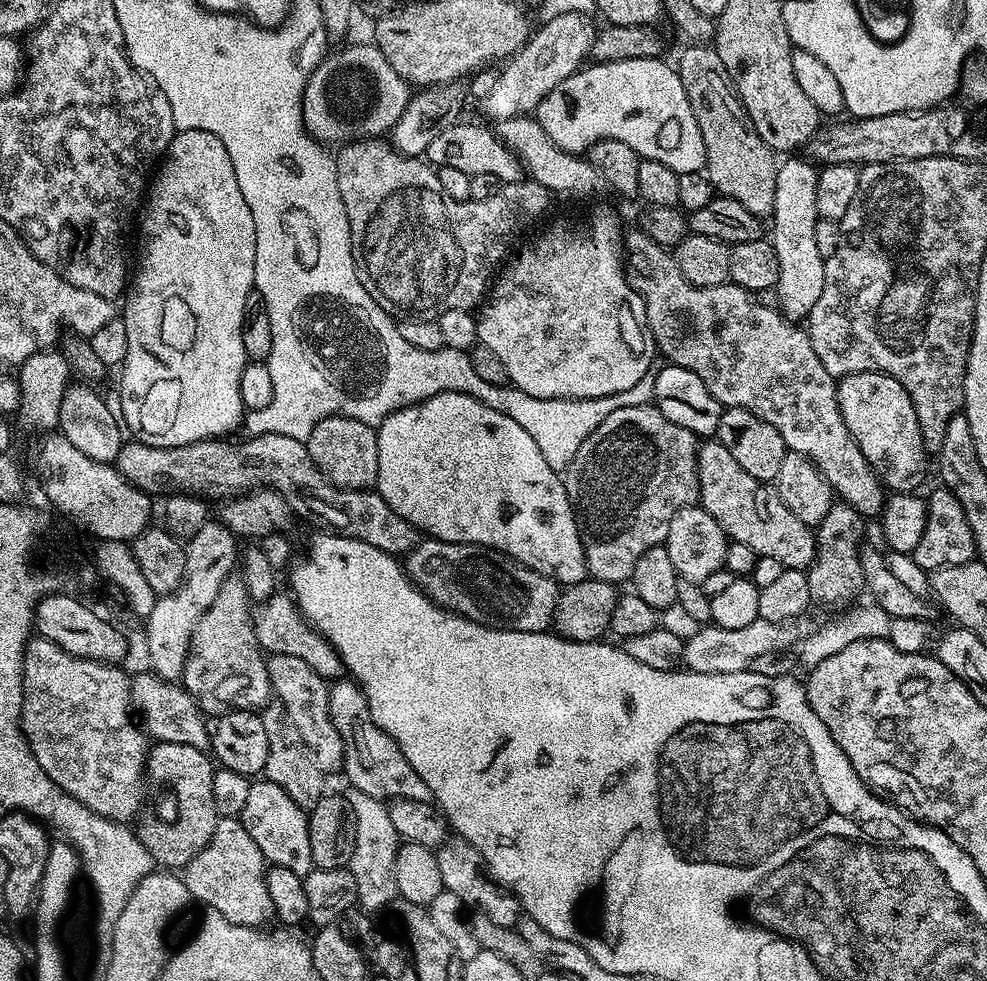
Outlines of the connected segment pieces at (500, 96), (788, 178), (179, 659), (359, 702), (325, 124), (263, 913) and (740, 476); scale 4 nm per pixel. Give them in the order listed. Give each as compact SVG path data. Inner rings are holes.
M575 12L574 14L560 14L543 21L539 25L541 28L537 27L529 36L527 44L499 69L498 86L494 86L494 90L490 90L490 94L486 94L486 98L482 101L485 114L493 122L499 122L515 116L527 116L535 113L542 98L546 98L546 94L550 94L550 90L554 90L554 86L566 82L566 78L579 72L585 61L591 57L598 28L597 25L592 25L588 19L589 17L585 13Z
M796 160L793 164L781 163L777 167L774 210L770 217L770 239L778 254L778 282L774 292L780 295L779 311L793 322L808 317L814 302L818 302L818 297L822 295L824 281L825 260L818 254L818 245L814 239L818 219L818 168L815 163L807 163Z
M207 522L186 540L184 557L186 570L184 580L177 592L157 599L154 610L146 617L148 624L148 660L151 671L163 680L179 681L184 674L184 663L188 651L192 649L194 626L210 610L210 602L218 598L218 590L222 590L222 582L233 575L238 564L237 537L225 524Z
M351 678L337 679L328 689L328 701L330 702L330 718L344 743L344 767L342 772L343 775L348 775L348 780L352 783L351 787L355 791L370 794L370 798L378 798L385 802L395 798L397 800L417 800L427 804L433 803L430 786L426 786L426 782L422 782L422 778L416 773L414 766L410 766L410 762L406 762L406 754L402 754L402 750L394 742L394 738L387 736L372 721L370 706L366 702L363 690L360 689L355 680Z
M369 42L347 44L325 55L308 76L304 91L304 126L310 136L325 146L383 137L402 118L410 99L408 81L386 62L386 54L382 54L379 46ZM316 83L324 91L324 96L317 100Z
M239 819L217 821L211 842L184 867L182 879L195 899L197 896L202 903L208 904L204 906L230 918L230 922L235 924L264 926L268 919L276 916L276 907L268 889L264 855Z
M708 438L703 441L696 449L696 461L698 462L698 482L700 483L700 499L699 507L704 508L710 514L710 518L714 518L714 522L718 522L718 526L722 526L722 530L728 535L731 542L743 542L746 546L750 546L750 550L754 550L757 556L765 556L766 558L774 558L777 562L782 562L782 566L786 568L799 568L806 570L812 565L816 559L818 551L816 546L816 533L809 525L802 522L802 518L798 518L798 514L794 514L794 510L790 510L790 506L786 506L786 502L782 502L780 493L776 491L771 483L754 478L754 474L746 474L746 470L742 470L742 466L738 466L738 461L730 455L730 450L726 450L726 446L722 446L720 441L715 438Z

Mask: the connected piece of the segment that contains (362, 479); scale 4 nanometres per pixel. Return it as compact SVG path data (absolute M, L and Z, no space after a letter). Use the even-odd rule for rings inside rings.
M331 416L314 426L306 441L310 458L335 488L362 492L376 487L378 478L377 429L366 422L345 416Z

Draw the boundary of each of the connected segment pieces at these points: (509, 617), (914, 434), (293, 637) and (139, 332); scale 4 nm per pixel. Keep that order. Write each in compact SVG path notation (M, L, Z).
M424 538L402 563L413 584L447 612L456 612L487 628L519 632L546 632L552 628L561 585L492 548Z
M881 372L850 374L839 377L836 397L846 430L850 430L854 442L858 442L858 450L862 450L885 489L916 492L924 480L924 463L930 459L930 453L924 447L914 402L910 402L910 394L906 394L902 382Z
M276 591L269 600L263 601L255 609L252 621L256 627L256 637L260 647L265 653L273 656L291 654L293 658L302 658L302 662L306 662L310 670L325 678L339 677L345 671L336 647L300 615L300 610L291 595L283 596L283 591Z
M186 130L185 132L177 131L176 135L172 137L167 153L162 160L162 167L155 173L154 179L147 189L146 203L143 205L142 219L139 224L140 236L144 239L144 249L140 252L140 269L137 272L135 269L134 275L131 277L130 291L123 301L125 304L124 313L122 313L122 319L126 326L126 342L128 343L126 358L119 369L121 372L118 393L122 400L123 427L129 428L136 435L133 437L139 443L149 444L151 448L193 444L199 440L227 437L227 432L241 427L246 415L240 383L242 382L242 370L250 361L246 354L246 346L242 346L242 326L244 325L246 298L254 291L256 283L254 274L256 235L254 234L254 214L250 214L250 206L246 206L246 198L242 198L242 190L238 190L238 178L234 178L234 165L230 163L230 154L226 154L226 146L222 146L222 142L218 138L214 138L214 134L210 134L206 130Z

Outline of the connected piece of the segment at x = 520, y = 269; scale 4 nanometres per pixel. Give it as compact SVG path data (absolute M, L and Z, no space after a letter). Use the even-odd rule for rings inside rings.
M606 212L596 215L593 220L588 220L585 224L560 224L557 228L552 228L549 232L534 237L529 244L523 244L519 245L520 253L516 257L513 255L503 265L499 275L495 277L490 288L490 295L479 305L476 322L477 341L486 345L490 350L494 350L494 355L501 360L502 366L506 366L509 381L534 398L558 398L559 400L602 398L610 394L622 394L622 390L630 390L630 386L638 386L638 382L642 382L642 378L649 375L651 368L648 367L651 366L652 359L657 359L658 353L650 326L645 322L644 299L628 284L626 257L622 251L622 231L620 232L617 218L612 213ZM623 308L625 320L620 324L620 311Z

